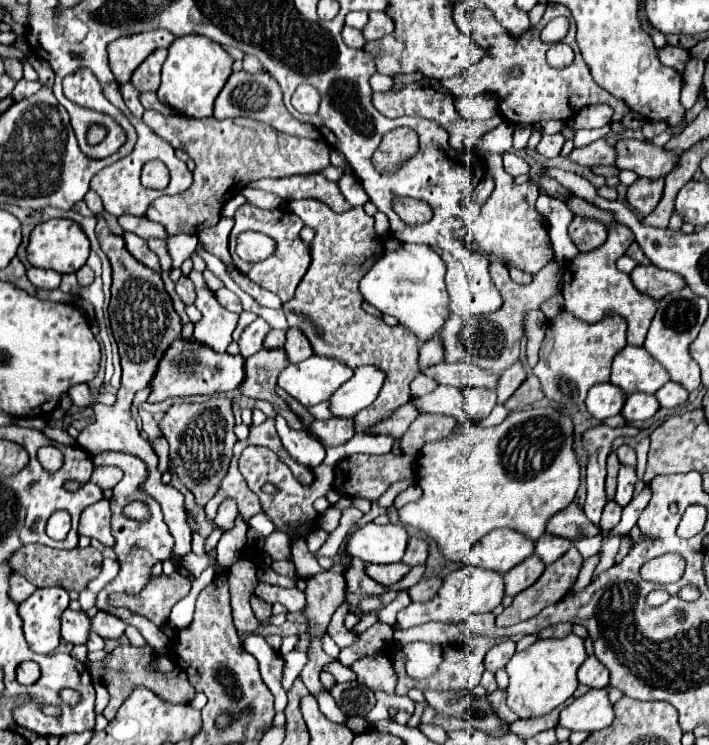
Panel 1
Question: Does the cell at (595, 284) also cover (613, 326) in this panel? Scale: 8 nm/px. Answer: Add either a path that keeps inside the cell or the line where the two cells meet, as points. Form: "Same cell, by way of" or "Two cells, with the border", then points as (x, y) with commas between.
Two cells, with the border (565, 309), (571, 312), (578, 320), (585, 321), (585, 323), (596, 323), (606, 319), (608, 316), (620, 315), (627, 324), (626, 340), (628, 344)

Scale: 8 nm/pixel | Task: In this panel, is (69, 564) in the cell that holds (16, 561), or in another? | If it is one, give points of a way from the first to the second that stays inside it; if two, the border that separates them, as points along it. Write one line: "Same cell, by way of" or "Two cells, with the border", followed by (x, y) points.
Same cell, by way of (66, 567)

